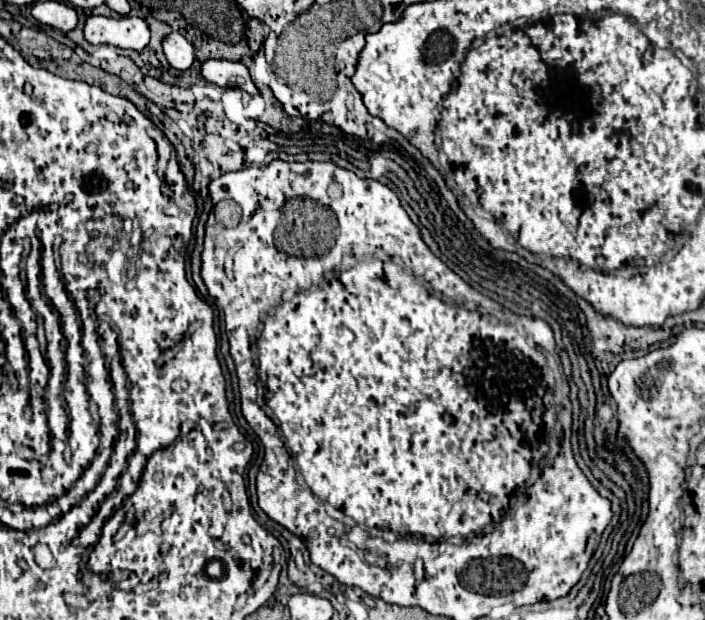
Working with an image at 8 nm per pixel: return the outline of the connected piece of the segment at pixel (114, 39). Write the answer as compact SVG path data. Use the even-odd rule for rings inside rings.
M87 16L83 36L89 44L111 44L129 50L143 50L149 44L149 28L145 20L135 16Z

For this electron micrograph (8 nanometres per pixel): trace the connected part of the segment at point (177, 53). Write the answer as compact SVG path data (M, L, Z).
M171 32L169 36L165 36L161 46L167 62L175 70L187 70L193 64L193 46L179 32Z

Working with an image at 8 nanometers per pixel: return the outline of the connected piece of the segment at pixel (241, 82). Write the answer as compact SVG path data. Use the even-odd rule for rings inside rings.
M205 60L201 62L201 76L221 88L239 88L249 94L257 94L257 86L249 78L247 68L241 62L229 60Z

